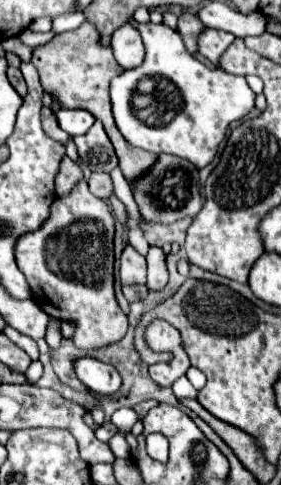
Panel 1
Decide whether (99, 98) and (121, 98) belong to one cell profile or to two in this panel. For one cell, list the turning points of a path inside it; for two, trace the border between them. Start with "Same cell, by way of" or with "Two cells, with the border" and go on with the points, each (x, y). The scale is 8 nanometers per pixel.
Two cells, with the border (124, 70), (121, 74), (113, 77), (110, 82), (110, 98), (115, 123), (122, 136), (131, 145), (156, 154)

